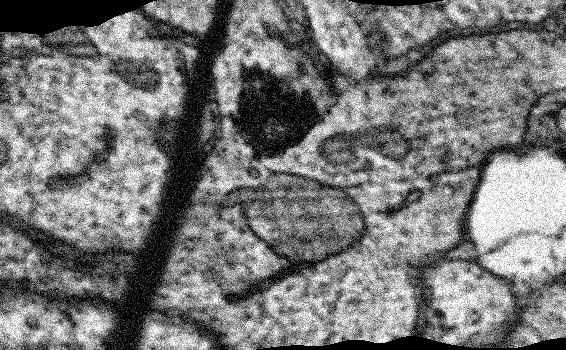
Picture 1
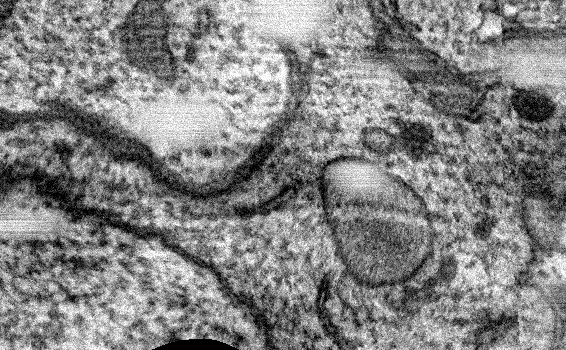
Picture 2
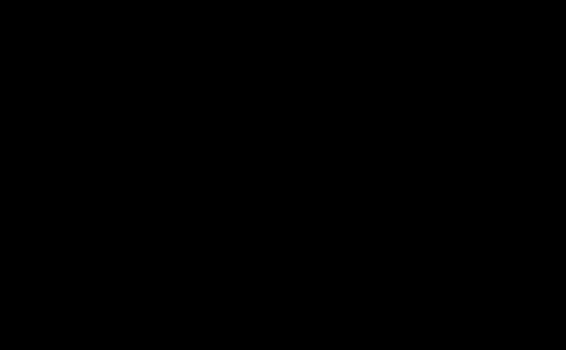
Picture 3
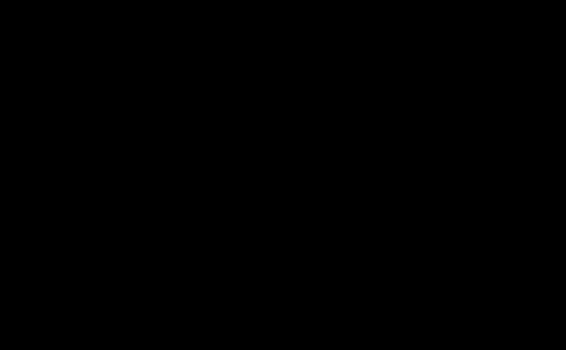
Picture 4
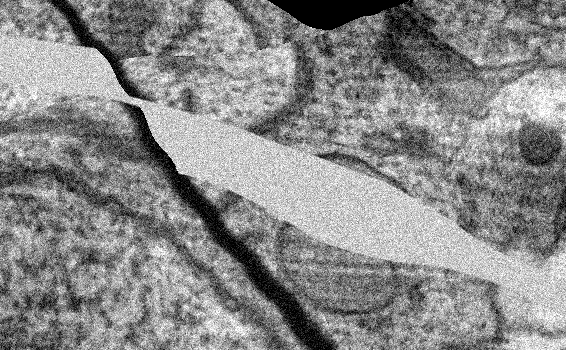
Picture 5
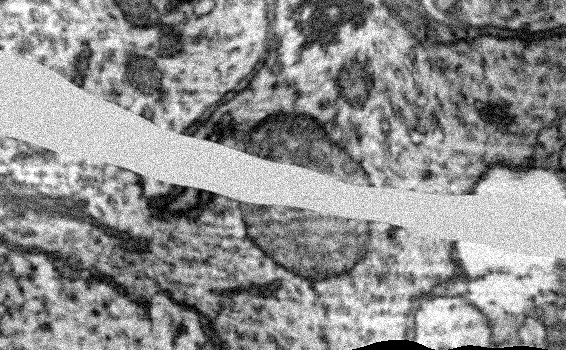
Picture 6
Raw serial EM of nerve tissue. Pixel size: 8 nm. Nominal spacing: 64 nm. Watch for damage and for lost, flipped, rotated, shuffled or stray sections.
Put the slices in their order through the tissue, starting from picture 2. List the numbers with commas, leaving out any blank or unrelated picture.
2, 5, 6, 1

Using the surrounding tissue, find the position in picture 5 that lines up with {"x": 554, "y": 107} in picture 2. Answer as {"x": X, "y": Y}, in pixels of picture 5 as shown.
{"x": 560, "y": 146}

